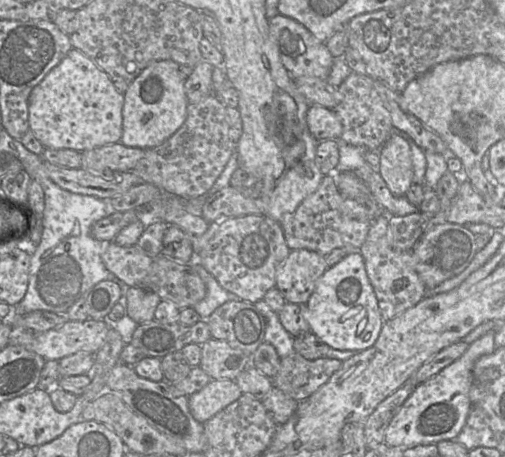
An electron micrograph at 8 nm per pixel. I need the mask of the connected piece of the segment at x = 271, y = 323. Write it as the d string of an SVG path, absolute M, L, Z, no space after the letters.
M263 300L254 303L266 319L264 342L271 344L282 359L294 352L294 337L281 324L278 313Z

